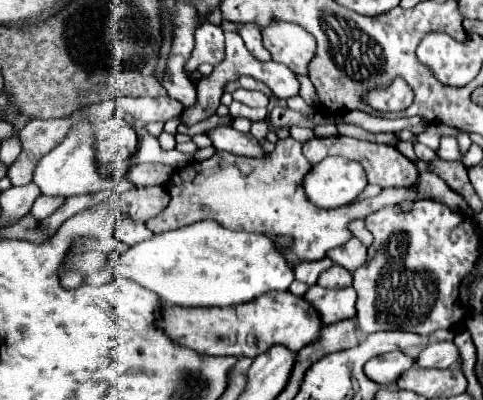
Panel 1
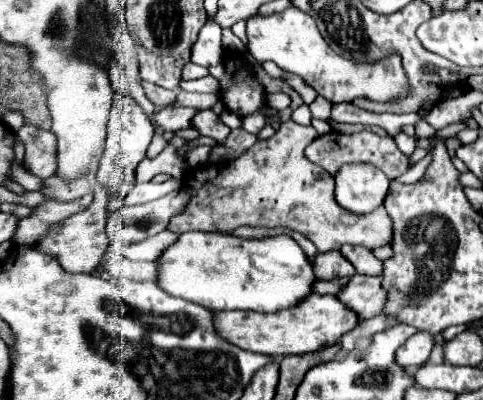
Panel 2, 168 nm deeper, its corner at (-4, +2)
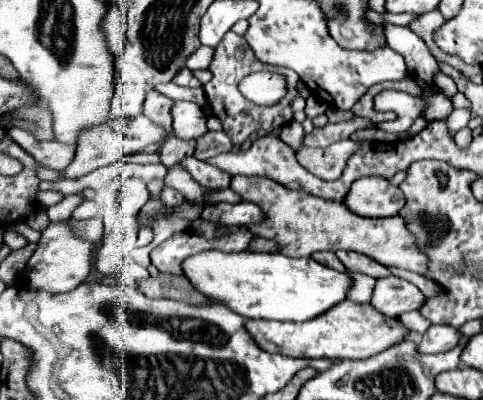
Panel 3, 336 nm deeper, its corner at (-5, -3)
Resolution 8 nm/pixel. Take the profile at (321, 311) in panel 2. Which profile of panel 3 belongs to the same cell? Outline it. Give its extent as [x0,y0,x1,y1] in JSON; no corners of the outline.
[246,301,408,359]

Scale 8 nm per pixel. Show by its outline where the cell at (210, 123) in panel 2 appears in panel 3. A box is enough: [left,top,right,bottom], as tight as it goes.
[172,101,208,139]

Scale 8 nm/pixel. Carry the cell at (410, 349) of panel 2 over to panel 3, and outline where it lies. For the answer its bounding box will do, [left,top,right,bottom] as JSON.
[418,325,462,353]

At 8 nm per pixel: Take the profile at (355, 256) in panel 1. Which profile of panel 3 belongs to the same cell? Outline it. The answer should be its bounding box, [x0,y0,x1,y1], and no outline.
[336,251,390,277]

